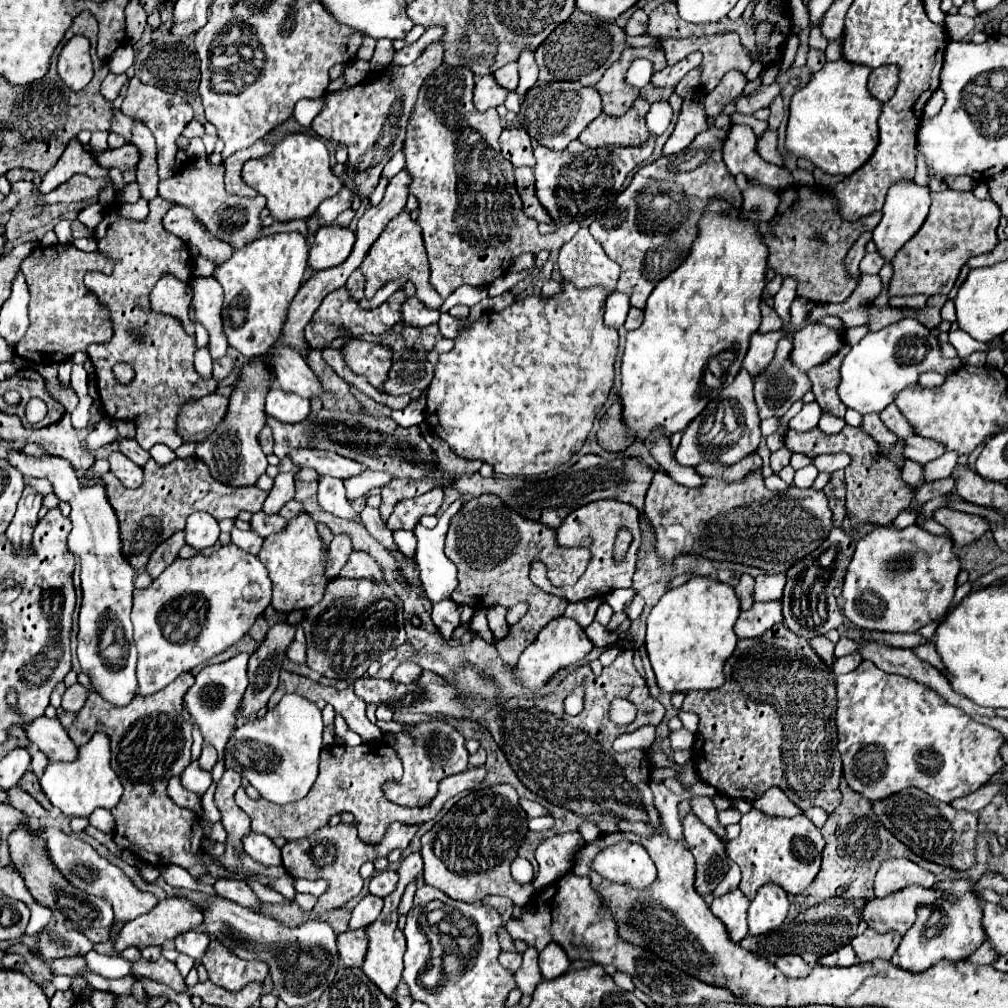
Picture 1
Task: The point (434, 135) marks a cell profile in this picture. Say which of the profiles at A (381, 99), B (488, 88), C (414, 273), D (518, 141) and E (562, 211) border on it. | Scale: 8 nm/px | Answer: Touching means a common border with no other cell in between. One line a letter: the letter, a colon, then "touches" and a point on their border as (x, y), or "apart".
A: touches (415, 103)
B: touches (473, 101)
C: touches (428, 262)
D: touches (500, 150)
E: touches (568, 222)

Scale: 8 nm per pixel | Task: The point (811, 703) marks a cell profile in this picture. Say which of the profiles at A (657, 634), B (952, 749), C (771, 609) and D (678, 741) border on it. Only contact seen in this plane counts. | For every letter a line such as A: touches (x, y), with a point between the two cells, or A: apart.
A: touches (723, 674)
B: touches (836, 730)
C: touches (763, 633)
D: touches (693, 743)

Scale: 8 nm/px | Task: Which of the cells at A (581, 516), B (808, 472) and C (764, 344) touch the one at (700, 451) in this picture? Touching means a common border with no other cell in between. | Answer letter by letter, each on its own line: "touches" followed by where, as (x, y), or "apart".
A: apart
B: apart
C: touches (747, 371)

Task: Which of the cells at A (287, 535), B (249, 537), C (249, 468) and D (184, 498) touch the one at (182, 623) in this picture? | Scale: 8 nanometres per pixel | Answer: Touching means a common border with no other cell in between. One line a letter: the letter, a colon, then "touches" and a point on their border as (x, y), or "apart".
A: touches (268, 576)
B: touches (243, 549)
C: apart
D: apart

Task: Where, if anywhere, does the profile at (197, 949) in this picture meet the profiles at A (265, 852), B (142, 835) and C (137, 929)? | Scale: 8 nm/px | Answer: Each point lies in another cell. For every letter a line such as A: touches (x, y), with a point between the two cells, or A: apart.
A: apart
B: apart
C: touches (186, 931)

